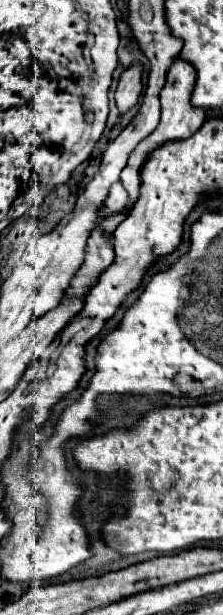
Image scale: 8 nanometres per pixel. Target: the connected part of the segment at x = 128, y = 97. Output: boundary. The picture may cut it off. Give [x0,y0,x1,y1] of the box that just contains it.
[116,63,144,113]

